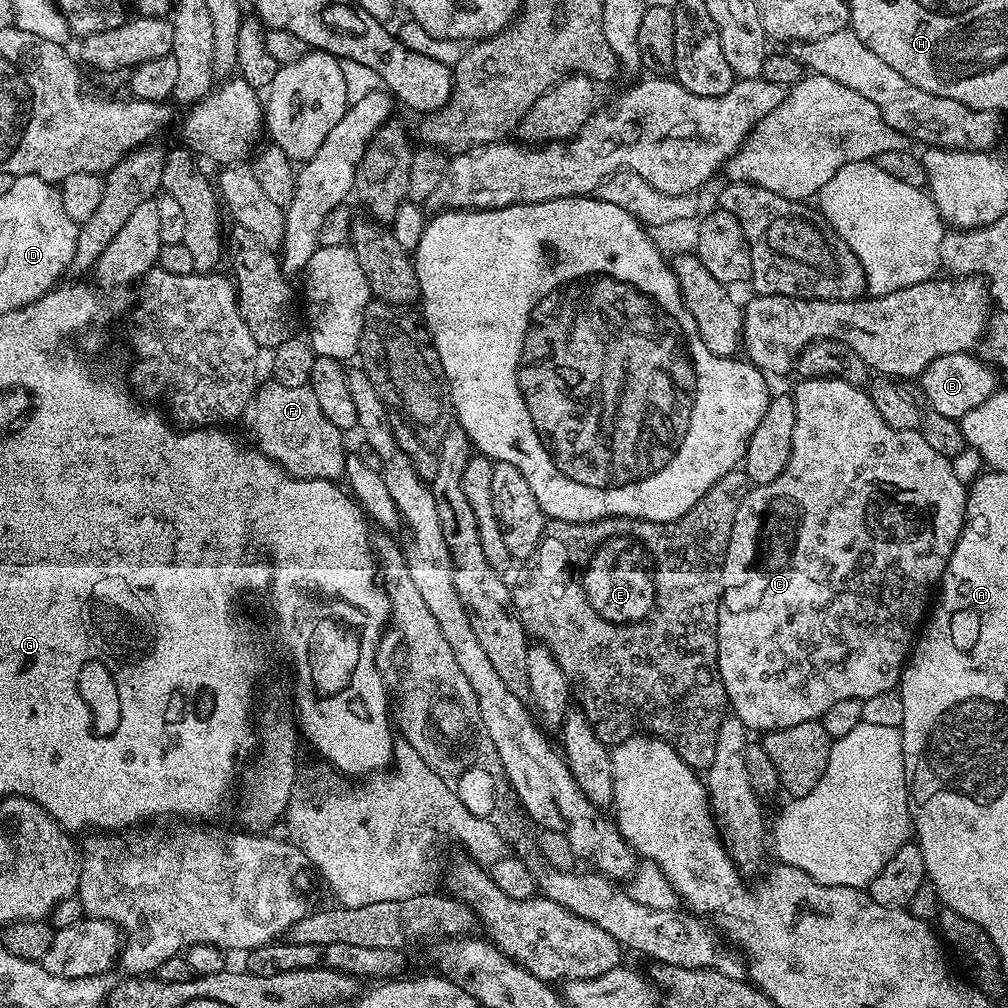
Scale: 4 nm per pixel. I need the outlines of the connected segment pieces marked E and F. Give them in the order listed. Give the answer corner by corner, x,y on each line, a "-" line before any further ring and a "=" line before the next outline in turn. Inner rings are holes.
737,470
722,474
722,478
718,478
718,482
714,482
714,486
710,486
710,490
706,490
706,494
702,494
702,498
698,498
698,502
694,502
694,506
690,506
690,510
686,510
686,514
682,514
682,518
670,522
609,518
607,520
594,520
590,524
575,524
565,520
548,520
544,525
544,537
540,540
539,546
536,547
536,552
530,554
530,558
523,561
515,569
515,572
517,571
516,584
514,580
511,589
512,607
516,610
516,617
520,619
525,632
533,641
546,645
552,651
552,656
558,662
558,666
562,666
562,670
568,675
571,687
574,689
575,699
576,696
580,699
579,711
584,713
584,717
590,722
594,734
598,734
598,738
603,744
615,746
626,742
631,736
643,734
654,736
657,740
665,740
679,754
682,762
686,762
691,768
707,770
714,762
718,730
726,715
726,697
724,683
718,670
718,638
716,637
716,623
718,622
720,593
722,591
720,569
724,567
724,555
728,549
734,518
738,514
738,506
742,506
742,502
748,497
749,491
748,475
742,470
-
554,588
560,588
564,600
554,600
554,594
556,594
-
568,588
588,588
592,602
602,612
606,612
612,618
618,618
620,622
612,624
612,626
604,624
602,620
598,620
590,612
590,608
586,604
578,606
578,602
582,602
582,598
576,596
576,594
574,594
574,598
568,596
-
582,620
586,620
592,626
592,636
602,636
602,638
582,638
=
275,382
267,383
257,387
250,405
255,447
297,480
339,481
344,475
345,433
334,426
326,414
322,414
314,390
310,390
307,384
282,386

